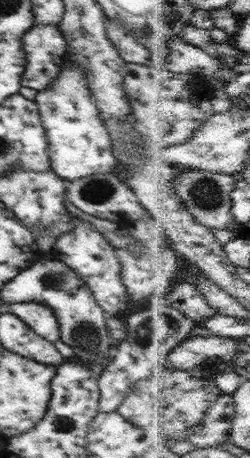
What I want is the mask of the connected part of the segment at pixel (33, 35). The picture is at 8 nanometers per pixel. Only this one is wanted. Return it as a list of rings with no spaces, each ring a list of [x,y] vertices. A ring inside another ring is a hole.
[[[57,25],[32,26],[22,38],[27,59],[21,75],[22,87],[37,92],[46,89],[59,75],[64,64],[64,37]]]

